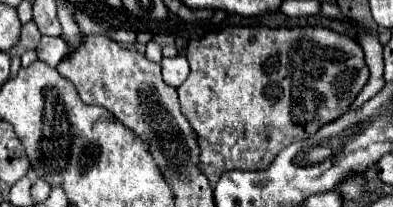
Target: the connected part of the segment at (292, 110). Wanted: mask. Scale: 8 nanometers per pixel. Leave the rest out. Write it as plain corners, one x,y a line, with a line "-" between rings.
228,26
220,32
210,32
200,40
192,40
186,52
186,58
190,62
190,76
186,78
186,82
178,88
178,96
180,96
180,106
182,112
188,116
192,128
198,132
198,144
202,148
202,170
206,172
210,186
214,188
214,184
218,182
218,178
222,176
222,172
226,170
242,170
242,172
254,172
254,170
266,170
266,166
270,166
270,162
274,162
274,158
290,144
296,140
306,140
312,134
316,134
324,124
340,118
348,106
356,100
358,92
366,86
368,78
370,78
370,70
364,62
364,52
360,48
360,44
356,44
352,38
336,34
328,28
266,28
266,26

